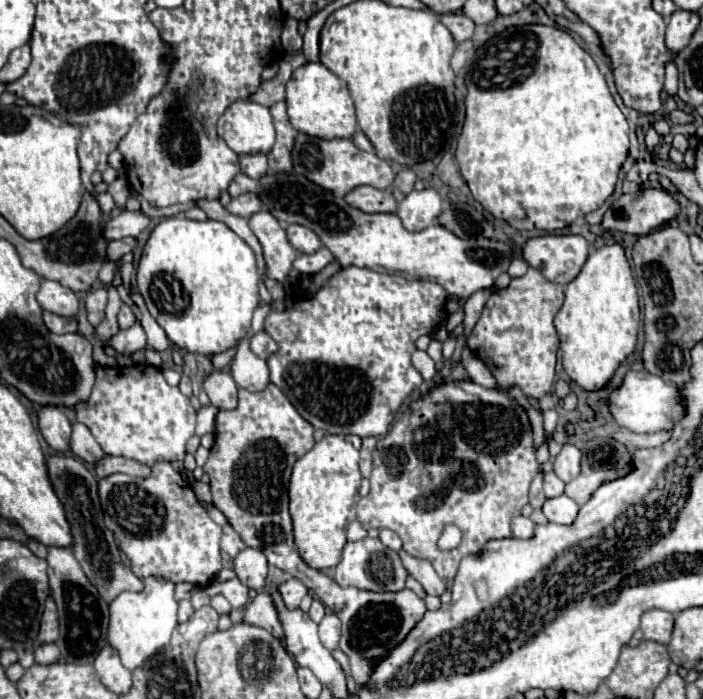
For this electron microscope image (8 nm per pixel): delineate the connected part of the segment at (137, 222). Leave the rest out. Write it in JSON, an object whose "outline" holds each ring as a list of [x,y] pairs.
{"outline":[[[122,211],[118,217],[112,217],[104,225],[104,235],[112,239],[124,239],[124,237],[138,237],[148,225],[150,217],[142,211]]]}

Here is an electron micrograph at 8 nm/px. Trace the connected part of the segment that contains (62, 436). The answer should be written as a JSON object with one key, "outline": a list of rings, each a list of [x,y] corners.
{"outline":[[[44,407],[38,411],[38,427],[46,439],[46,443],[58,451],[58,453],[66,453],[70,449],[70,435],[72,435],[72,427],[64,415],[62,409],[56,407]]]}

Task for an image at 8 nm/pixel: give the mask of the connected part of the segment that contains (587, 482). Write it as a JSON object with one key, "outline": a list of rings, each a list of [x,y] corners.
{"outline":[[[592,439],[582,451],[582,473],[576,481],[566,483],[566,495],[584,505],[592,493],[614,479],[634,471],[632,451],[614,439]]]}

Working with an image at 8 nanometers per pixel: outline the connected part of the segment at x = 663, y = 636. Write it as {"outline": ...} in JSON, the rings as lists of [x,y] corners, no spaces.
{"outline":[[[650,609],[642,615],[640,629],[644,633],[644,639],[668,645],[674,629],[674,615],[662,609]]]}

